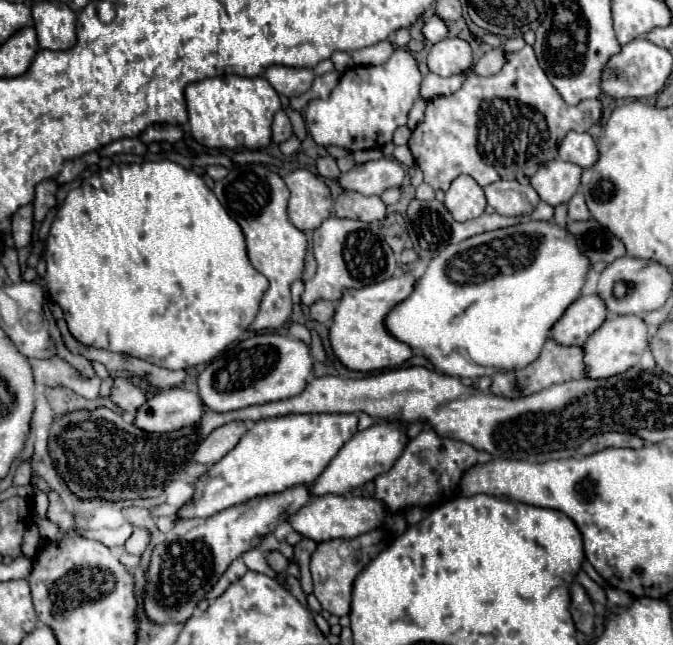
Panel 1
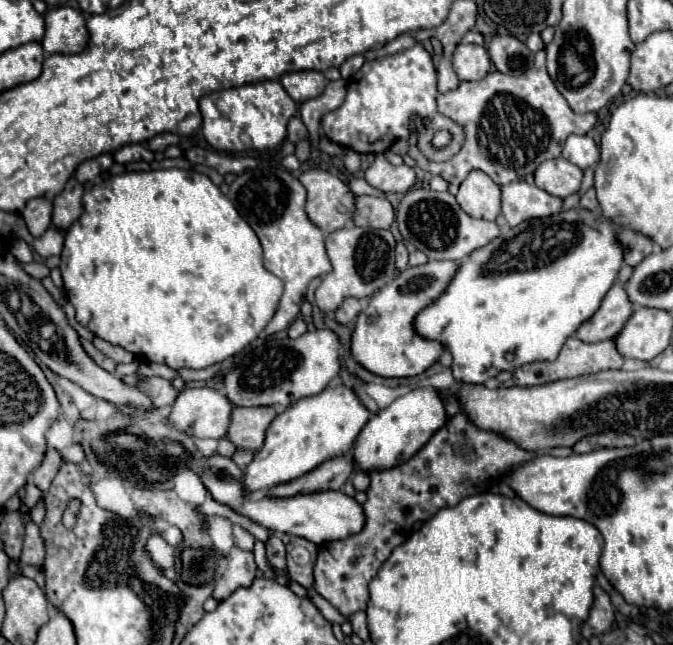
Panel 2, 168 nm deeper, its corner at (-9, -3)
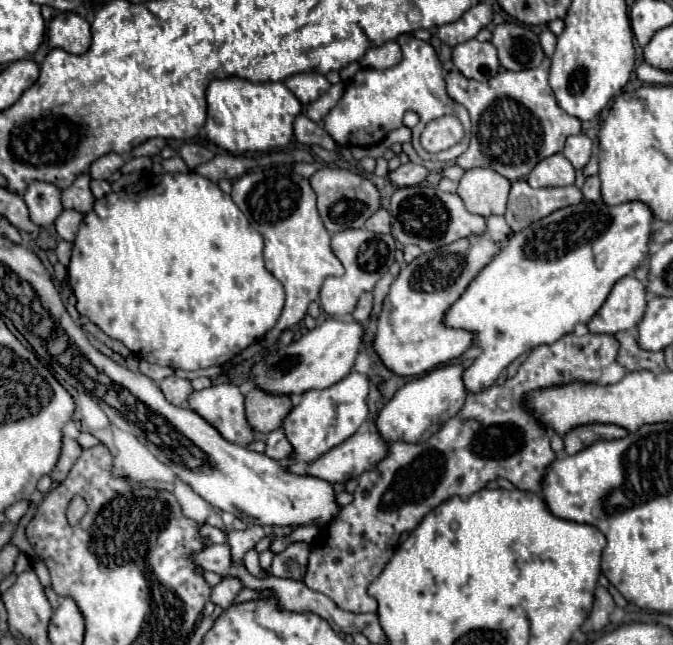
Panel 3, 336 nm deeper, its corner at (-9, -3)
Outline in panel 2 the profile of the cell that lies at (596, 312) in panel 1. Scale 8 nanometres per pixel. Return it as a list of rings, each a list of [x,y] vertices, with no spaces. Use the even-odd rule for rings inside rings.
[[[612,285],[600,309],[580,325],[576,337],[586,343],[612,339],[620,333],[620,329],[626,325],[632,313],[634,313],[634,305],[630,303],[626,289],[622,285]]]

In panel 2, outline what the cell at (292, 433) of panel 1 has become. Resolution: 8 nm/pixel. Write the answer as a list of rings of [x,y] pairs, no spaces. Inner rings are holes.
[[[336,385],[318,395],[298,399],[270,423],[264,447],[256,453],[254,461],[244,467],[244,487],[252,493],[288,483],[312,471],[318,463],[348,453],[368,419],[370,411],[360,403],[358,395],[348,385]]]

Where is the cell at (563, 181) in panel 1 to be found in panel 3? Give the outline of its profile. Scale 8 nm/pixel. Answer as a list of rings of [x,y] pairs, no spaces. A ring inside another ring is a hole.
[[[556,153],[542,159],[534,167],[534,171],[528,175],[528,183],[532,187],[566,187],[574,185],[574,175],[576,171],[572,163],[562,153]]]

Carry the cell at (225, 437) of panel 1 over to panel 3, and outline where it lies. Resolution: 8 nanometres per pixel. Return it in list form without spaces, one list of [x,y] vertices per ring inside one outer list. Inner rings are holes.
[[[252,389],[246,395],[246,419],[254,433],[270,433],[280,427],[282,419],[288,415],[292,403],[290,397],[266,395],[264,391]]]

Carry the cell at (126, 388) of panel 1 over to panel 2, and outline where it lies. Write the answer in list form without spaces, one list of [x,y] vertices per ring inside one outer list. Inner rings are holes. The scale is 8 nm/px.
[[[148,377],[146,381],[138,383],[138,389],[146,391],[152,401],[154,401],[154,407],[166,407],[166,405],[172,405],[174,399],[178,397],[178,391],[172,387],[172,381],[170,379],[160,379],[160,377]]]

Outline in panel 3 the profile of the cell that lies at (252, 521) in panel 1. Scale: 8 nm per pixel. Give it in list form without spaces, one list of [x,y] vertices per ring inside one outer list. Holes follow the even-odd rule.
[[[376,431],[356,433],[338,447],[324,453],[308,465],[306,475],[324,479],[328,483],[346,483],[370,471],[386,455],[386,443]]]

